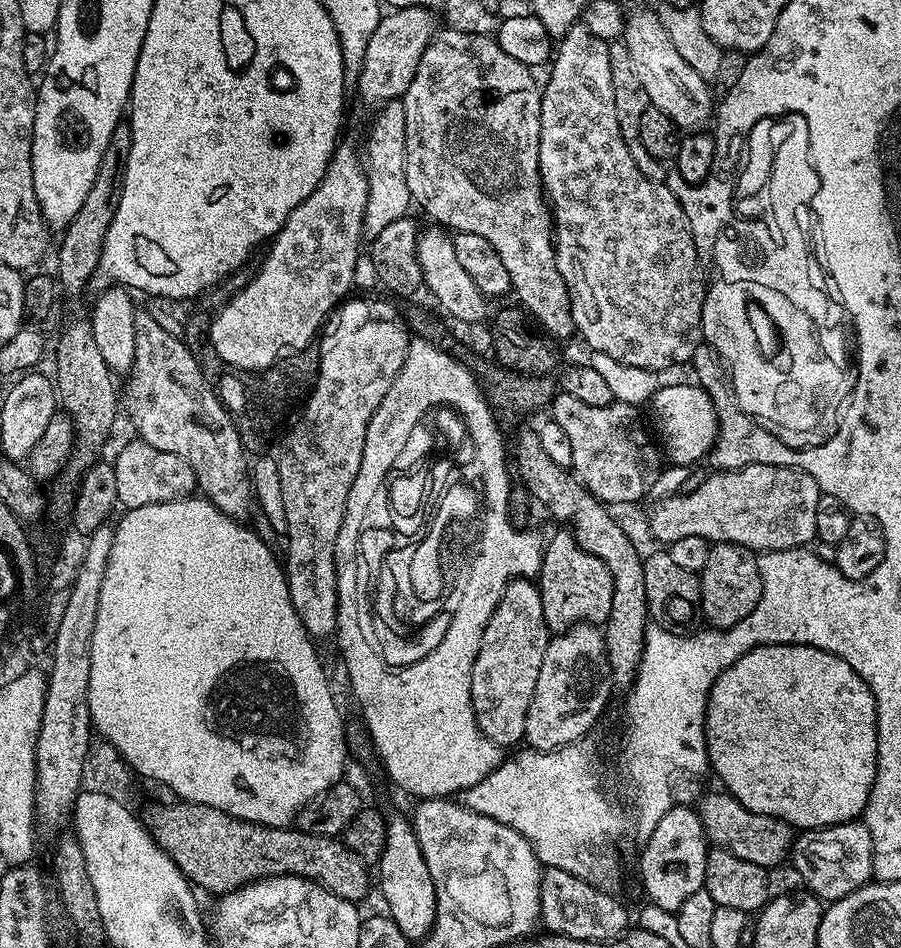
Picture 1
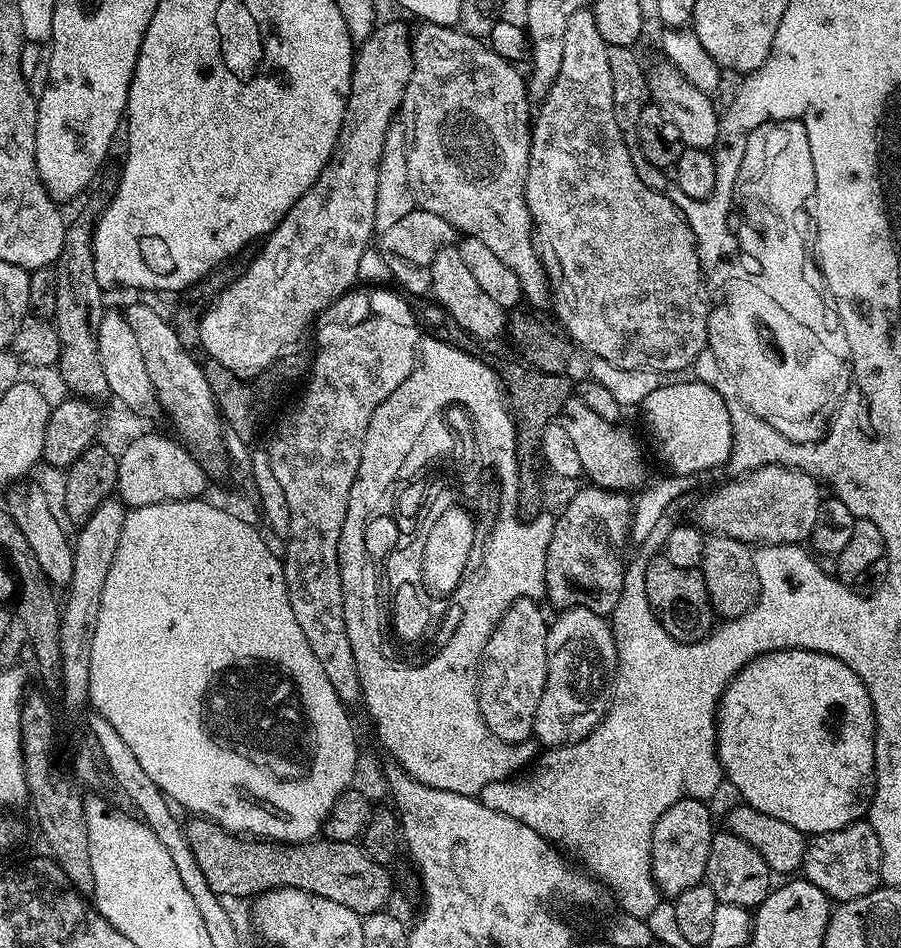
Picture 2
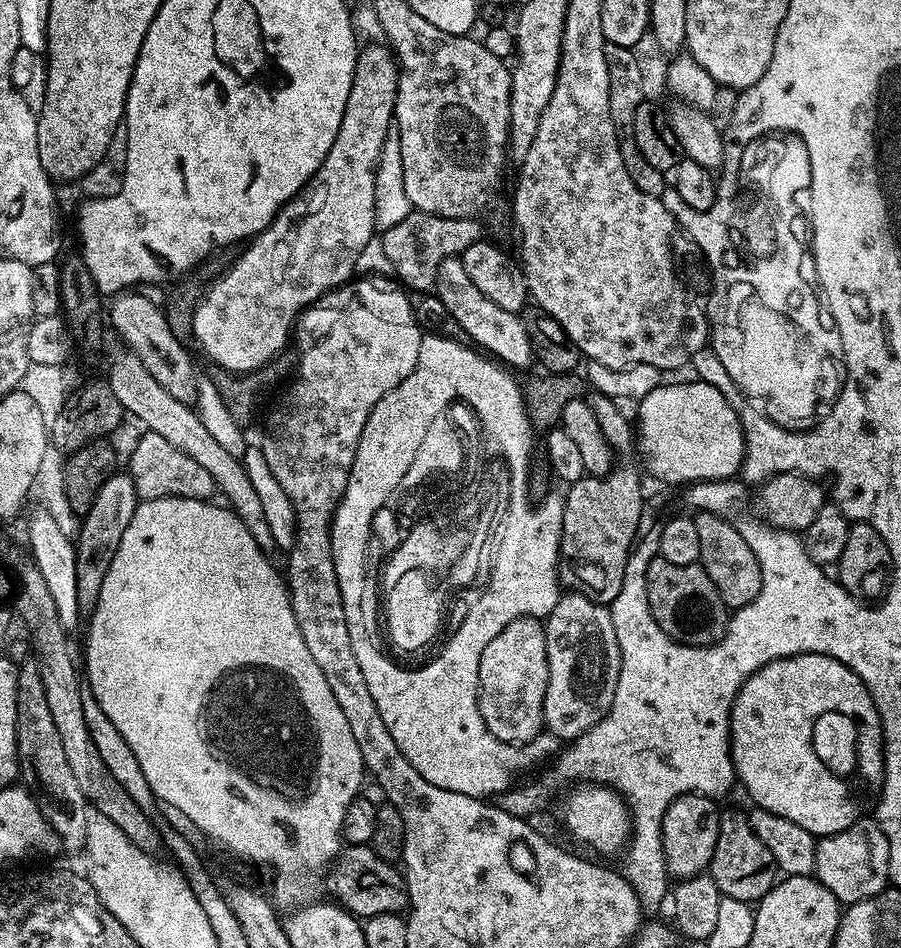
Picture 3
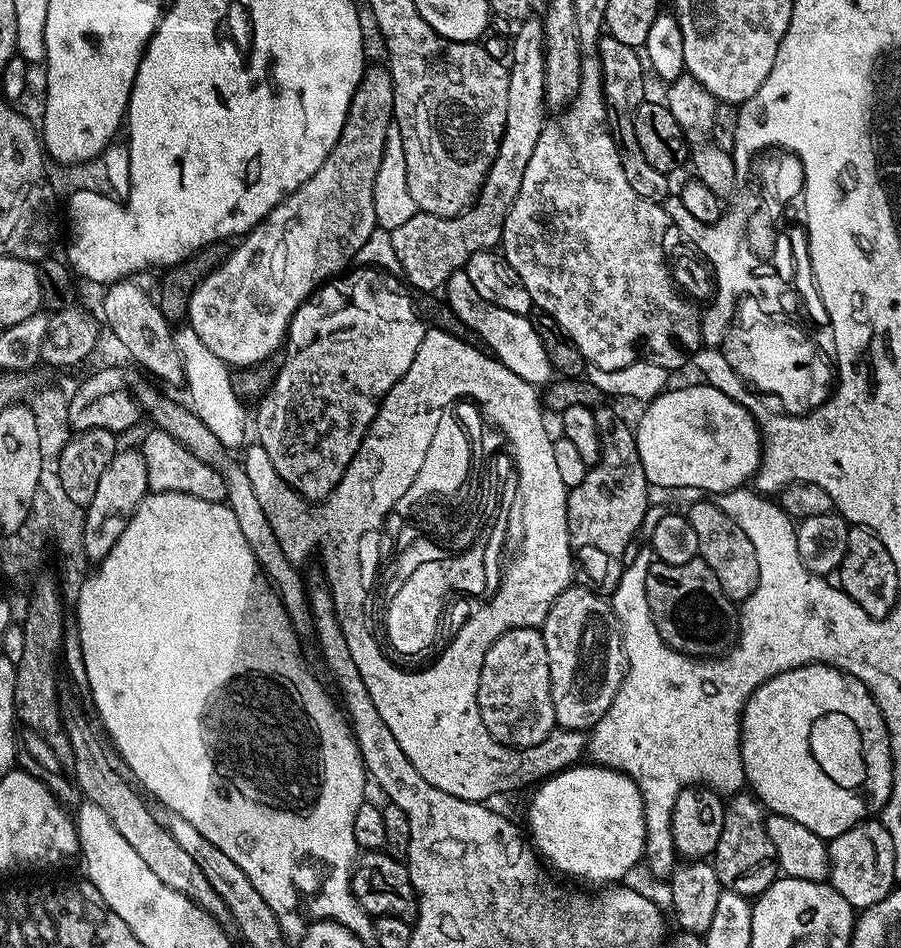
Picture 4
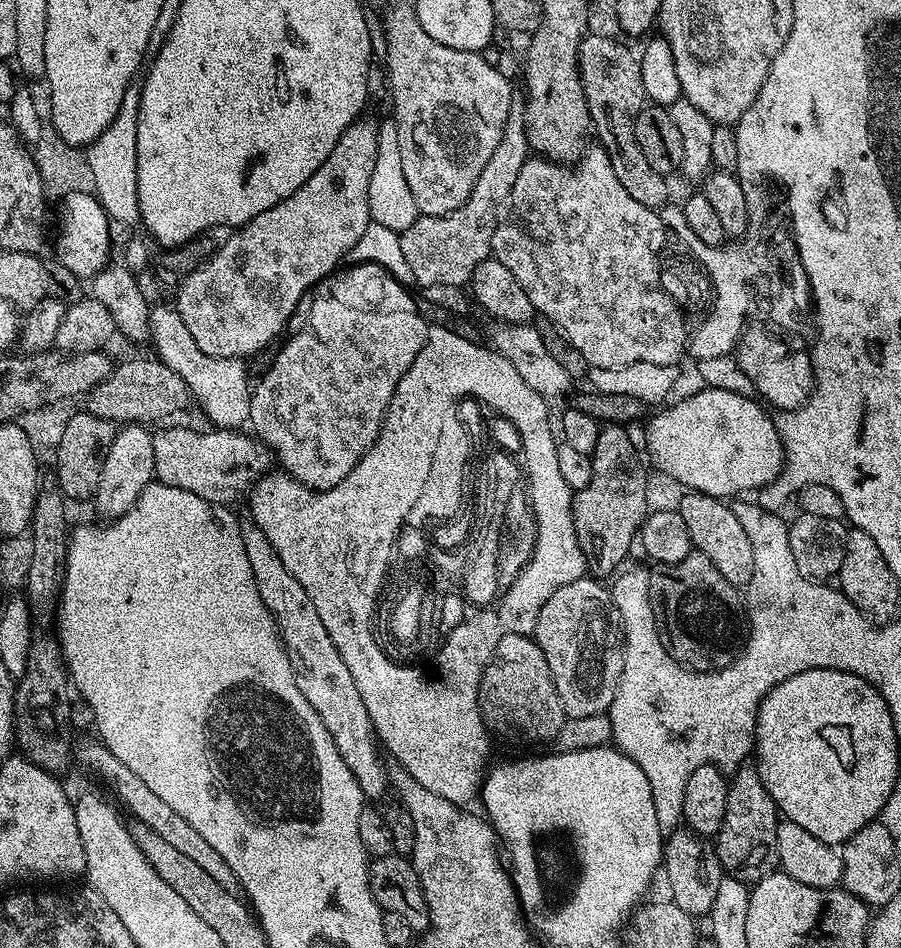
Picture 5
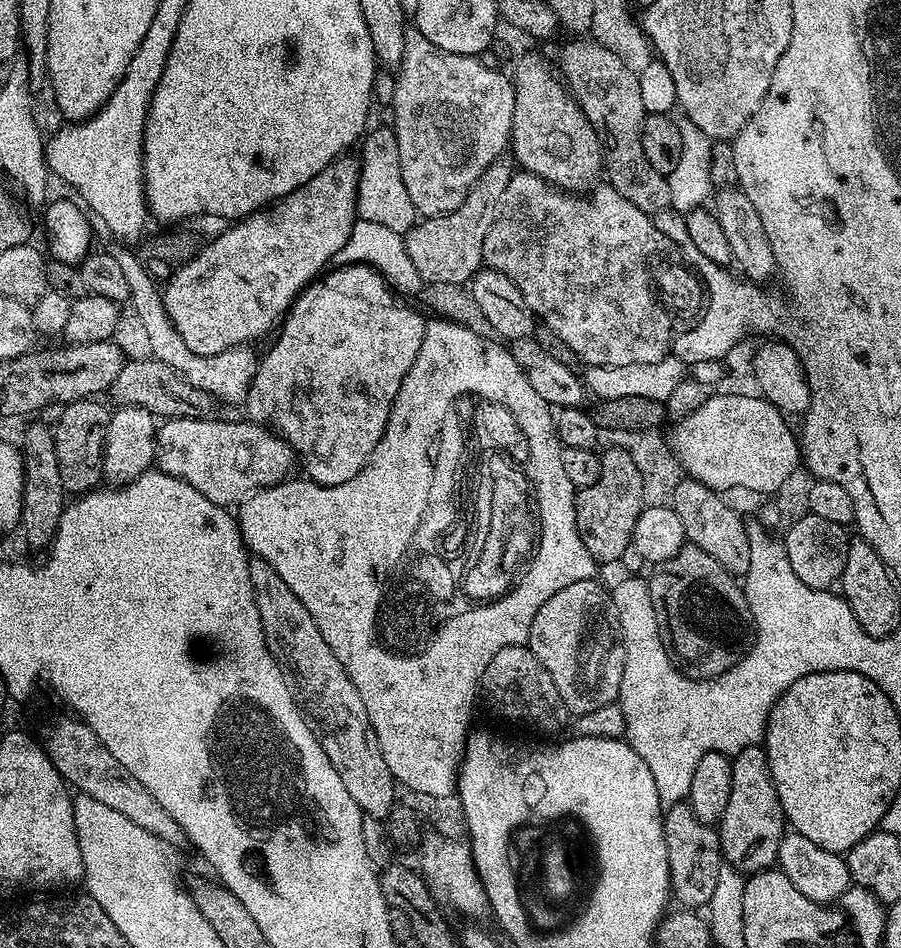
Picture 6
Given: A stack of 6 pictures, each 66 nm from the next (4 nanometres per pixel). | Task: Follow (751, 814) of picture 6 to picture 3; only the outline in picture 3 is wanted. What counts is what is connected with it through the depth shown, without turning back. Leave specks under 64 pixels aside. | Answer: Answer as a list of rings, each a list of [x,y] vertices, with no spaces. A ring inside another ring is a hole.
[[[747,811],[720,812],[718,842],[714,842],[710,874],[721,896],[738,898],[747,904],[760,901],[772,885],[777,883],[778,869],[774,862],[774,854],[770,854],[762,838],[758,838],[758,834],[750,826]]]

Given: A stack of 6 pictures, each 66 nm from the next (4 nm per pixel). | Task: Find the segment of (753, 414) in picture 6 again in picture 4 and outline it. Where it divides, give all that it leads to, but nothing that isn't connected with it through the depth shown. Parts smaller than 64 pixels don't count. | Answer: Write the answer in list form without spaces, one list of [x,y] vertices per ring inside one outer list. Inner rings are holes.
[[[703,382],[695,383],[685,388],[672,386],[661,392],[643,405],[644,413],[634,424],[638,458],[642,458],[642,470],[649,485],[658,488],[694,486],[703,494],[719,494],[745,487],[760,469],[762,437],[756,417],[745,405],[722,394],[722,390],[714,390],[714,386]]]

